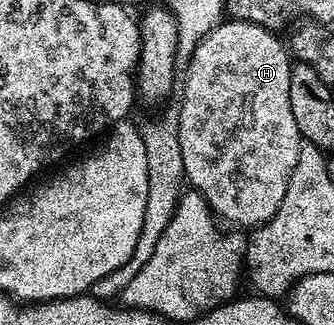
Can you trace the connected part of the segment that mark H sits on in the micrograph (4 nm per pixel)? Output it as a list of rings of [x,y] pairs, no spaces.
[[[224,20],[220,22],[209,36],[205,36],[197,44],[190,58],[186,59],[187,75],[183,78],[183,99],[179,102],[179,118],[177,117],[177,129],[179,132],[179,151],[183,161],[183,172],[186,181],[204,198],[211,208],[216,219],[228,222],[228,227],[254,228],[262,226],[281,208],[281,200],[285,198],[285,192],[289,186],[289,180],[293,176],[293,168],[297,168],[297,152],[299,151],[300,136],[297,128],[297,120],[293,120],[293,108],[289,108],[289,72],[293,65],[292,55],[278,33],[274,30],[267,30],[252,22],[237,22]]]

